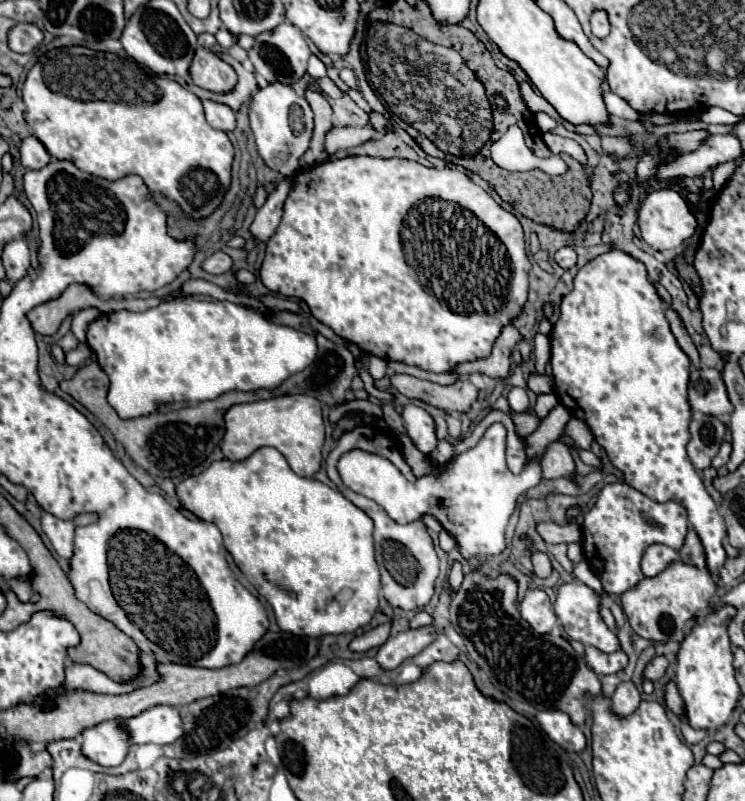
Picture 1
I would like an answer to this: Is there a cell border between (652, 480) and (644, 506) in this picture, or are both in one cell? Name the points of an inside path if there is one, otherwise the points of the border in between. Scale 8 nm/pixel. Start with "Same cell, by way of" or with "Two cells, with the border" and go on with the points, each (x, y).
Two cells, with the border (622, 480), (654, 501), (677, 501), (681, 503), (688, 512), (690, 527)

